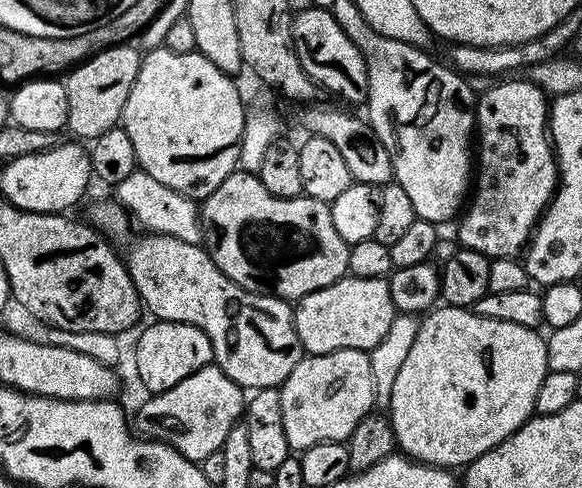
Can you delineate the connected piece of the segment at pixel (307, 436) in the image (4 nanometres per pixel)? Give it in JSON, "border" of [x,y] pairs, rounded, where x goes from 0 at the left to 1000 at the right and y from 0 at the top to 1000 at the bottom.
{"border":[[[577,717],[521,730],[479,797],[486,828],[486,885],[493,885],[493,910],[503,926],[557,906],[598,908],[617,861],[629,857],[644,832],[637,738],[625,717]]]}

